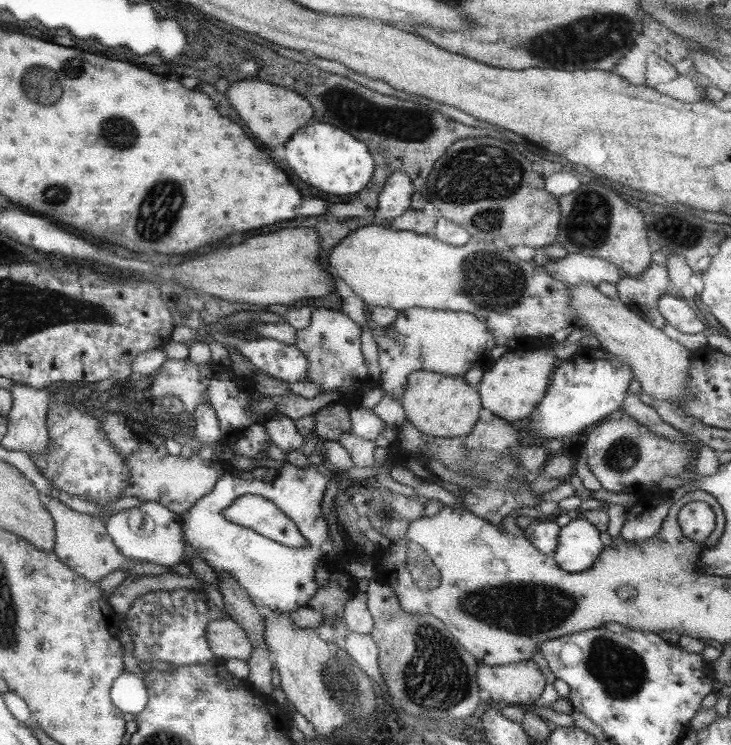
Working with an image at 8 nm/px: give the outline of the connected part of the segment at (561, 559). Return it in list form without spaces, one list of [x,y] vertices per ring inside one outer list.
[[[574,515],[558,532],[558,544],[553,555],[559,567],[571,573],[584,572],[592,567],[603,552],[600,533],[591,521]]]

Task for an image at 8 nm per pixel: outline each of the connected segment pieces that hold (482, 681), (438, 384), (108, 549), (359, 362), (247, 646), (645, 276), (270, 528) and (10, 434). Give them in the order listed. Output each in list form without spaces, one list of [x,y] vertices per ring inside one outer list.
[[[534,661],[510,665],[480,665],[479,686],[492,697],[495,705],[533,705],[544,692],[544,676]]]
[[[414,371],[408,379],[408,388],[401,398],[407,420],[420,432],[447,439],[466,436],[480,418],[479,389],[468,385],[464,376],[448,376],[432,371]]]
[[[59,499],[48,501],[50,512],[56,519],[56,530],[58,539],[56,542],[56,553],[60,555],[60,560],[74,569],[80,576],[86,577],[93,583],[102,580],[102,576],[116,573],[116,570],[125,570],[129,574],[138,575],[158,575],[163,573],[174,573],[170,566],[160,566],[152,562],[140,562],[124,557],[116,548],[110,538],[103,520],[94,518],[85,513],[78,513],[70,509]]]
[[[313,308],[310,325],[296,333],[296,348],[308,358],[308,382],[318,384],[319,394],[342,392],[337,404],[349,411],[364,404],[364,396],[377,383],[372,376],[372,360],[368,360],[368,348],[364,348],[364,324],[356,323],[348,312],[332,308]]]
[[[230,618],[214,620],[207,625],[207,644],[220,660],[232,659],[247,662],[253,649],[246,630]]]
[[[653,263],[643,274],[622,278],[616,286],[619,297],[625,305],[656,328],[664,328],[667,322],[656,304],[658,298],[671,289],[667,266]]]
[[[262,496],[238,498],[226,510],[227,520],[235,526],[251,529],[269,542],[280,543],[290,548],[308,546],[300,529],[278,506]]]
[[[15,382],[11,388],[14,393],[14,410],[6,417],[8,432],[1,438],[2,444],[11,451],[26,451],[44,454],[50,448],[50,427],[48,427],[50,404],[52,396],[46,389],[32,388],[24,382]]]

